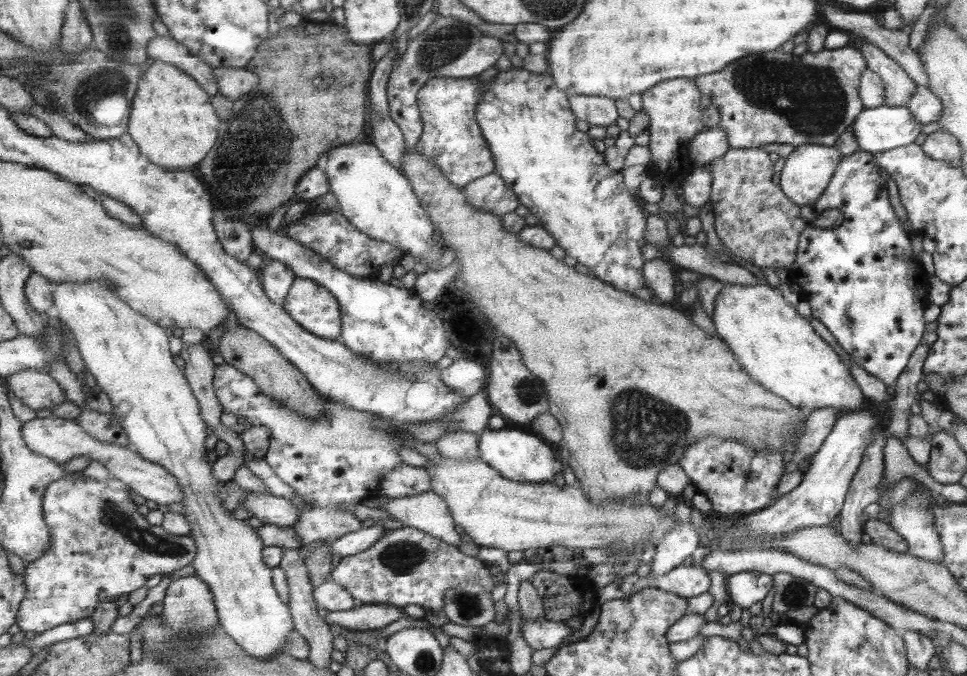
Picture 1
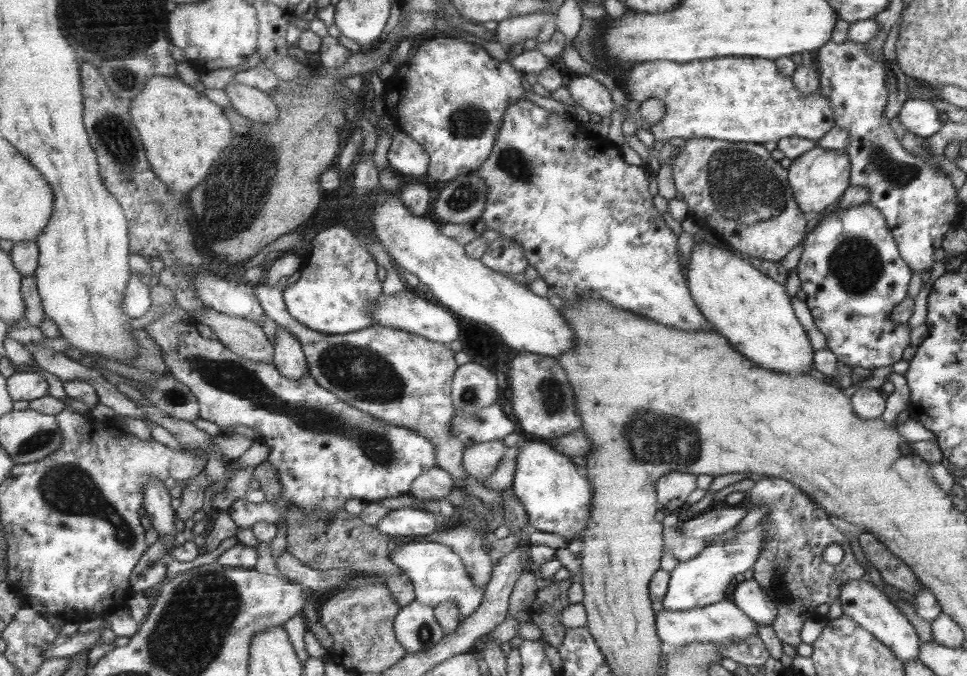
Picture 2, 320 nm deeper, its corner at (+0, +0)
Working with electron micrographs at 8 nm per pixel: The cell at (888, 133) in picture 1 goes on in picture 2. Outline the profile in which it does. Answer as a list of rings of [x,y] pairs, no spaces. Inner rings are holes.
[[[921,98],[907,99],[898,112],[900,123],[914,135],[923,138],[932,137],[940,128],[938,110],[929,100]]]

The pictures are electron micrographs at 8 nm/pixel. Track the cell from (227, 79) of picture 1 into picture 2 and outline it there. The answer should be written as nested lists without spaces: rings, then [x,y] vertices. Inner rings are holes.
[[[237,82],[226,86],[225,90],[231,97],[232,106],[239,111],[239,114],[250,118],[254,123],[267,124],[279,118],[280,108],[270,93]]]

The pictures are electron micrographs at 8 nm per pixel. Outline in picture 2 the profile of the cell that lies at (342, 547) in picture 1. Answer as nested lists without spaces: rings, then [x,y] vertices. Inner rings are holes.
[[[411,507],[389,511],[375,527],[381,534],[386,534],[388,537],[395,535],[420,538],[436,532],[437,523],[433,514]]]

